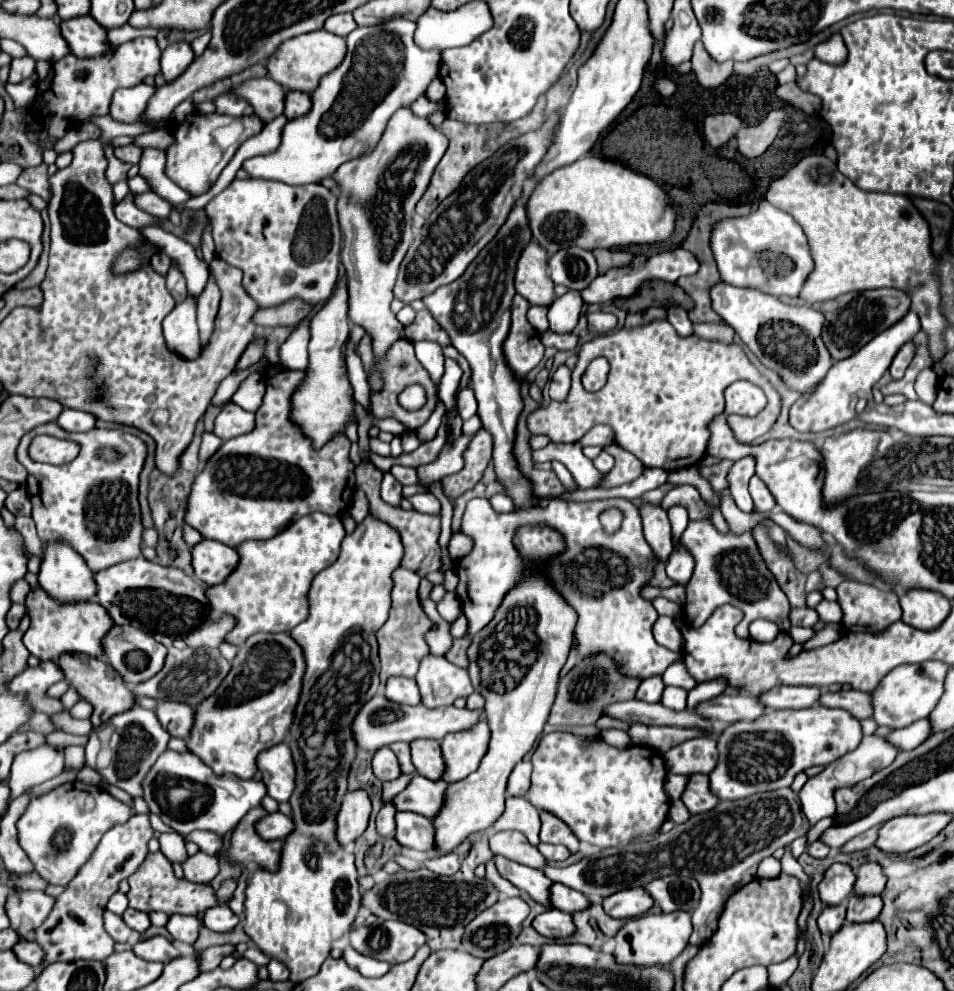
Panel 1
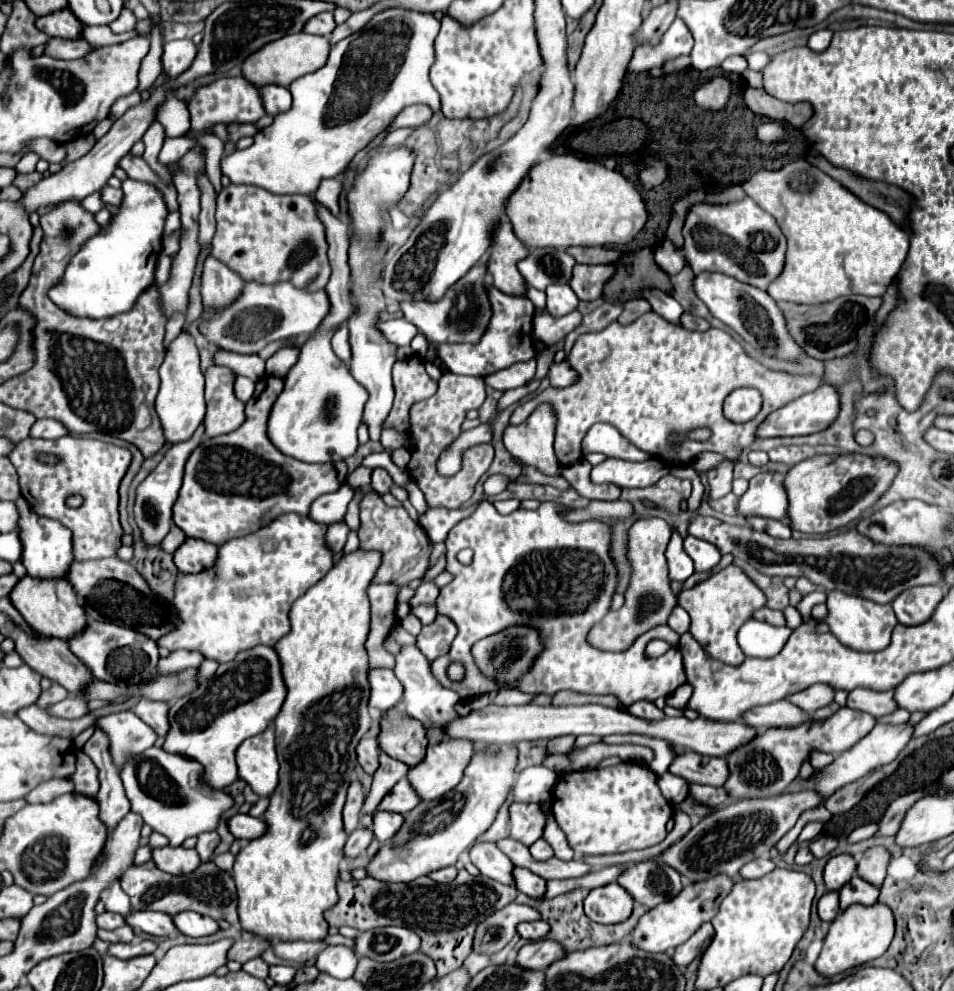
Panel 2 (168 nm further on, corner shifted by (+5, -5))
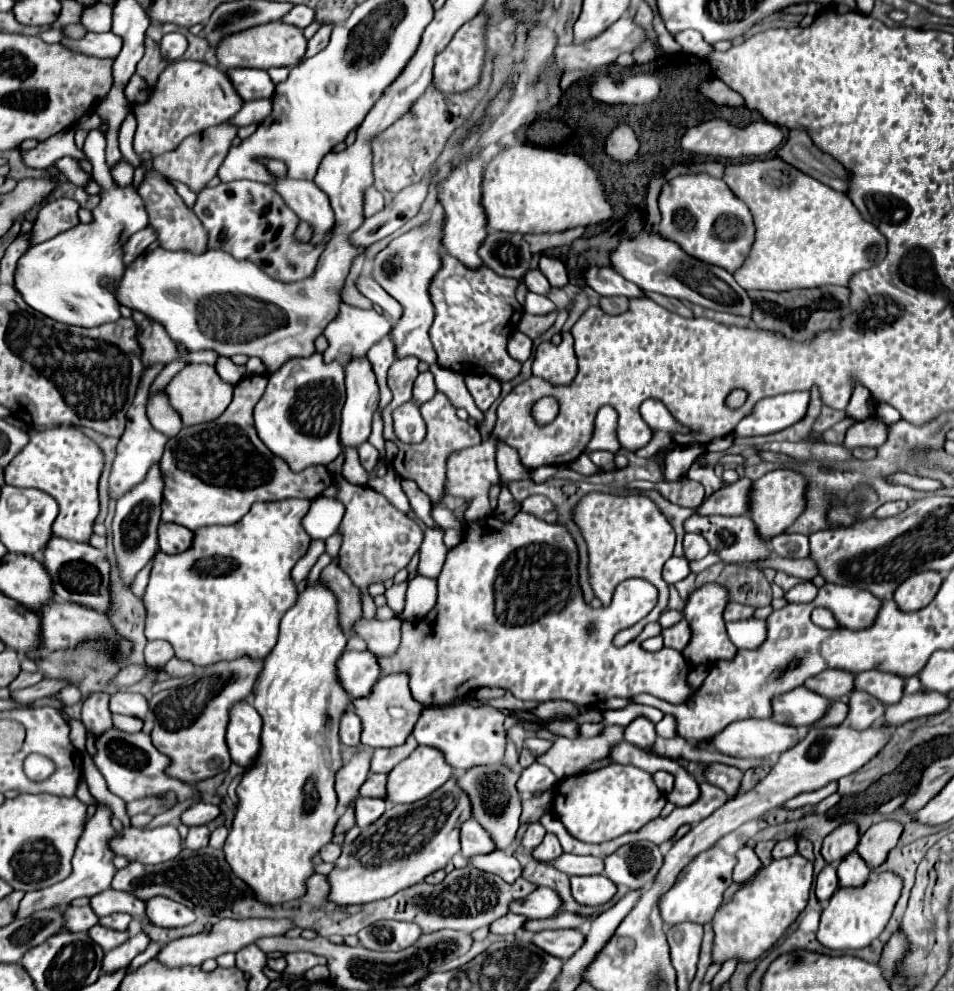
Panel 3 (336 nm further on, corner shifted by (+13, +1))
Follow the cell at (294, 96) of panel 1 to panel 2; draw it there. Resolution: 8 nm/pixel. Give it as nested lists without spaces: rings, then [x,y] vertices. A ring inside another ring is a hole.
[[[261,86],[259,94],[261,94],[261,102],[263,102],[265,112],[271,116],[291,108],[291,94],[283,86]]]

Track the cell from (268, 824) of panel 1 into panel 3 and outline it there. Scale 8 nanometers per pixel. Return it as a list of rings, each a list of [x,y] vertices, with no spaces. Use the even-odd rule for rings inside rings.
[[[197,802],[197,804],[193,804],[191,808],[187,808],[181,814],[181,822],[185,826],[201,826],[201,824],[213,822],[219,814],[221,814],[221,808],[219,806],[205,804],[205,802]]]

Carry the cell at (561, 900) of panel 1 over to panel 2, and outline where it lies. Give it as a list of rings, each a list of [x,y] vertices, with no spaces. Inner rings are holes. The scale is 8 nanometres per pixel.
[[[515,866],[515,886],[519,892],[531,896],[531,898],[541,898],[545,894],[545,880],[531,870]]]

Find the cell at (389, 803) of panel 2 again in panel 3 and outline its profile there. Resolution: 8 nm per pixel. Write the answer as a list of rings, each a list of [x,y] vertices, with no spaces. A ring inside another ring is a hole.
[[[371,774],[361,788],[361,796],[385,800],[385,796],[387,796],[387,774]]]

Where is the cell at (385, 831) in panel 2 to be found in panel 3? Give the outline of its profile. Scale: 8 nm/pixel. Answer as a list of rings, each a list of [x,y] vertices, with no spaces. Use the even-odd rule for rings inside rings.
[[[359,798],[355,800],[355,816],[359,828],[371,826],[377,818],[383,816],[385,812],[385,800],[375,800],[375,798]]]

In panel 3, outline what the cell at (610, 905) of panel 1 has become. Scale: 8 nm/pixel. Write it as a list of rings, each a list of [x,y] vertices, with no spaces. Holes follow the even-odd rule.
[[[603,874],[573,876],[571,878],[571,890],[573,890],[573,898],[579,904],[583,904],[583,906],[603,906],[605,902],[609,902],[615,896],[617,886],[611,884],[611,880]]]

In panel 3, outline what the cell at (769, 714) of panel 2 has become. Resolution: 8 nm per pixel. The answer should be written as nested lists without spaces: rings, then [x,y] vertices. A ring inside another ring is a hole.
[[[799,686],[787,694],[775,696],[771,700],[773,720],[787,726],[811,726],[815,720],[819,720],[829,708],[829,700],[823,696],[815,696],[807,692],[807,688]]]

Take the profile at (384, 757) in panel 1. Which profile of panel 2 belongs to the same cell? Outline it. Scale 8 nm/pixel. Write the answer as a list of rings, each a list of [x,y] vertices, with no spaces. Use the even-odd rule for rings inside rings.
[[[367,736],[359,742],[357,746],[357,760],[359,764],[363,766],[363,770],[367,774],[375,774],[377,766],[379,766],[379,744],[377,744],[377,738],[373,736]]]

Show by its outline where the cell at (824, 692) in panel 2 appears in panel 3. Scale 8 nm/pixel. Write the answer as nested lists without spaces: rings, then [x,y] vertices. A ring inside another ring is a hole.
[[[827,670],[827,672],[821,672],[819,676],[805,680],[803,686],[819,696],[837,700],[843,694],[851,694],[851,674],[839,672],[839,670]]]

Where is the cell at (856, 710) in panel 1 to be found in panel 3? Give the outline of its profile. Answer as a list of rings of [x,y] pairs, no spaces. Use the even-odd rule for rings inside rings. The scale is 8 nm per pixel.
[[[861,672],[855,676],[855,690],[867,692],[877,698],[881,704],[889,706],[901,700],[903,696],[903,678],[887,676],[885,672]]]

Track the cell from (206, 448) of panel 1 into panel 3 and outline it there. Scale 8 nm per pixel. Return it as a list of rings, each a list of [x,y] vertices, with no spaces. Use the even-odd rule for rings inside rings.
[[[157,390],[147,400],[147,418],[159,432],[163,432],[169,438],[177,436],[183,428],[181,414],[175,408],[171,408],[165,390]]]

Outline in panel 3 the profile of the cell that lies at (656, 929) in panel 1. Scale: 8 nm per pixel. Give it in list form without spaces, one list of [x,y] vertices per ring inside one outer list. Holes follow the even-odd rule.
[[[715,848],[699,854],[689,866],[685,866],[679,872],[675,886],[671,886],[671,890],[659,898],[659,914],[661,914],[663,922],[669,926],[675,926],[681,922],[707,924],[713,918],[717,906],[721,904],[723,892],[733,884],[731,870],[733,870],[735,862],[737,862],[735,856],[729,856]]]

